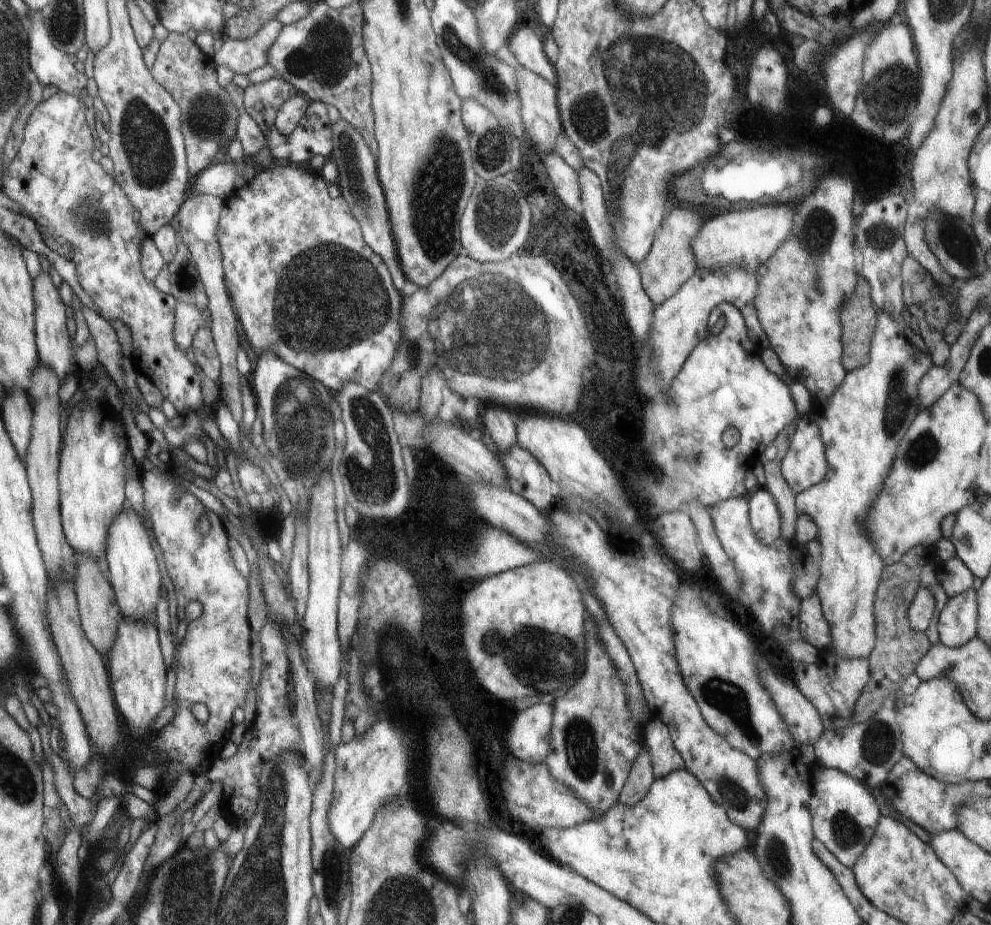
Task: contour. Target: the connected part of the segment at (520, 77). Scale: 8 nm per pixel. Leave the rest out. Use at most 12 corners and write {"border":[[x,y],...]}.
{"border":[[517,66],[521,120],[539,154],[561,134],[557,86]]}

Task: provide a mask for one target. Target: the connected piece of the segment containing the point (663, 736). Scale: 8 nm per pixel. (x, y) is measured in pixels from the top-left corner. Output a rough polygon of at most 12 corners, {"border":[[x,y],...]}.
{"border":[[649,720],[645,746],[657,780],[685,770],[663,720]]}

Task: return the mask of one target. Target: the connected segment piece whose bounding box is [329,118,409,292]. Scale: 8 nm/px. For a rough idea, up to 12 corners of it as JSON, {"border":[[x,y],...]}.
{"border":[[335,122],[339,188],[363,242],[401,292],[401,268],[377,158],[361,130]]}

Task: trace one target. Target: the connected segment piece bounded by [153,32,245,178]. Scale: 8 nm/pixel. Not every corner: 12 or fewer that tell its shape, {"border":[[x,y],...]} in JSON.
{"border":[[169,32],[153,76],[183,108],[193,176],[239,136],[219,62]]}

